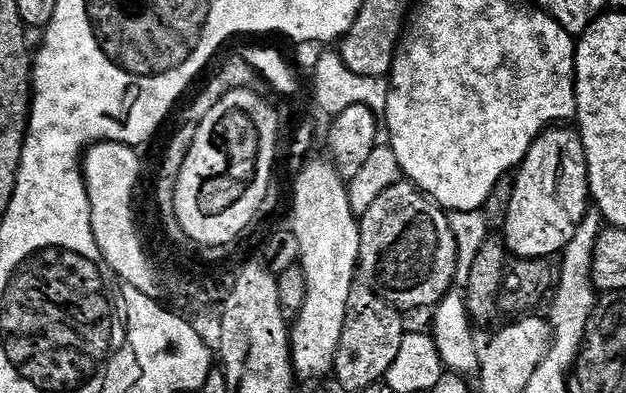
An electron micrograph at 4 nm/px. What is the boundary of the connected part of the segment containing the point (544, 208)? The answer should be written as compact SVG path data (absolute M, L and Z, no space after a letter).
M555 124L542 131L537 140L530 146L522 165L517 167L518 179L513 179L513 190L510 202L507 204L506 221L504 223L504 241L507 251L514 258L545 258L553 259L561 255L565 246L569 243L577 225L585 216L591 205L590 181L588 180L588 168L584 156L584 144L577 129L566 124Z

